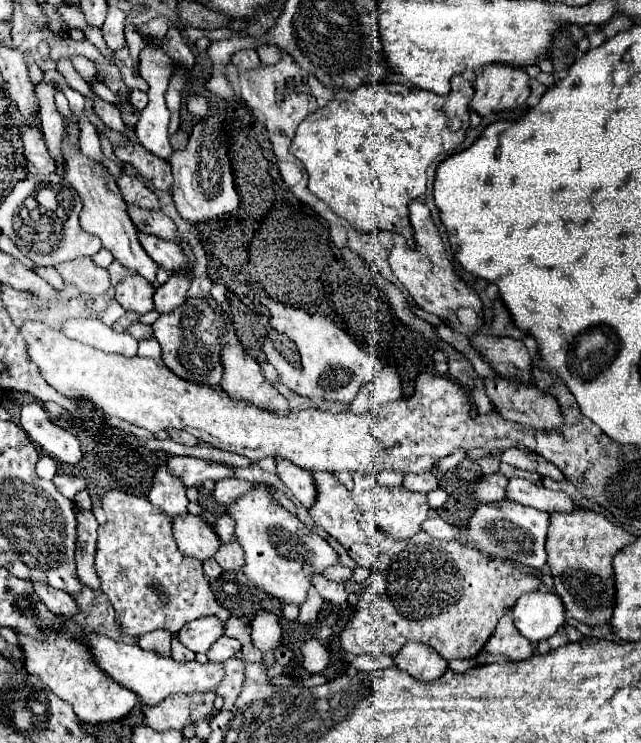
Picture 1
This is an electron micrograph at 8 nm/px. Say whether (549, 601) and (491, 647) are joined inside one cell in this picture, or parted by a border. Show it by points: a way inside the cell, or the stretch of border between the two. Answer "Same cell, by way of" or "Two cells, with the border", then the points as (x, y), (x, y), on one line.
Two cells, with the border (513, 608), (513, 622), (516, 624), (517, 632), (520, 632), (522, 635), (524, 635), (526, 639), (528, 639), (528, 641), (531, 642)

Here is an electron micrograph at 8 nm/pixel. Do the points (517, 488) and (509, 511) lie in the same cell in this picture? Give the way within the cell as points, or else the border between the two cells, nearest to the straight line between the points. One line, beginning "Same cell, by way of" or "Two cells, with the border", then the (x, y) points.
Two cells, with the border (509, 500), (536, 509), (541, 509), (542, 511), (547, 511), (550, 514)

